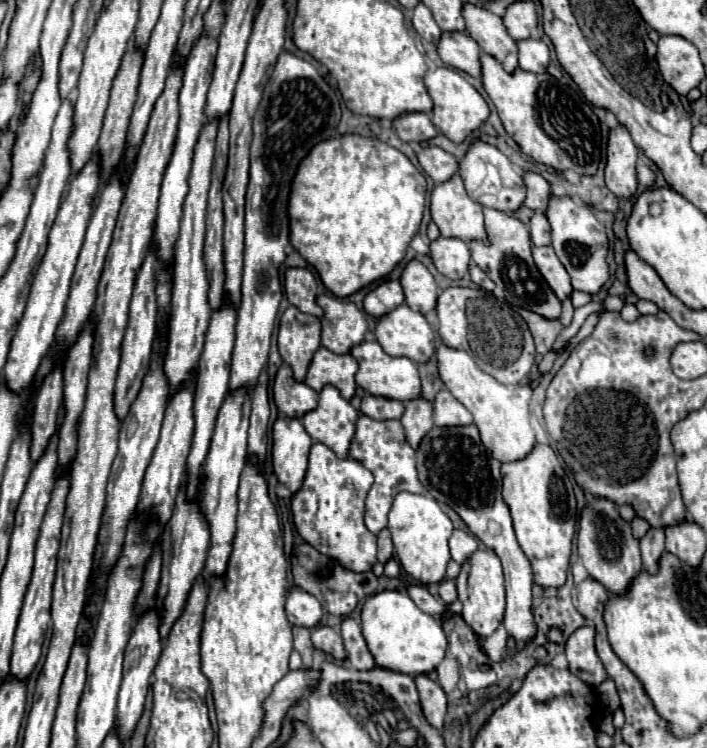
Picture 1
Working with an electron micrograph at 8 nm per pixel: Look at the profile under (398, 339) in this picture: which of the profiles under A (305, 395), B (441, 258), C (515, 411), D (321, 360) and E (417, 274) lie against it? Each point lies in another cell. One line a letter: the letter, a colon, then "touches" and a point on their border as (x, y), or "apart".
A: apart
B: apart
C: touches (435, 348)
D: apart
E: touches (415, 310)

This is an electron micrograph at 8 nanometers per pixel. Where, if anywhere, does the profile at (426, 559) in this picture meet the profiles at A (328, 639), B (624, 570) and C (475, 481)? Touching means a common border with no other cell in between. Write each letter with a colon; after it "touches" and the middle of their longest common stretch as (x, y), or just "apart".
A: apart
B: apart
C: touches (433, 497)

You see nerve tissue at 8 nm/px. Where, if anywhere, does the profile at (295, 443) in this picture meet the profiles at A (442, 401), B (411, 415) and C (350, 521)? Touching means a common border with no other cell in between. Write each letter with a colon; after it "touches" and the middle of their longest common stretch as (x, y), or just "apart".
A: apart
B: apart
C: touches (306, 468)

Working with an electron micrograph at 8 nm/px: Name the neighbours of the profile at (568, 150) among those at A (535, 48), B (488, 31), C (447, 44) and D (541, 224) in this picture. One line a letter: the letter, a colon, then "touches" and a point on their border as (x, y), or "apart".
A: touches (530, 71)
B: touches (499, 62)
C: touches (480, 64)
D: apart

